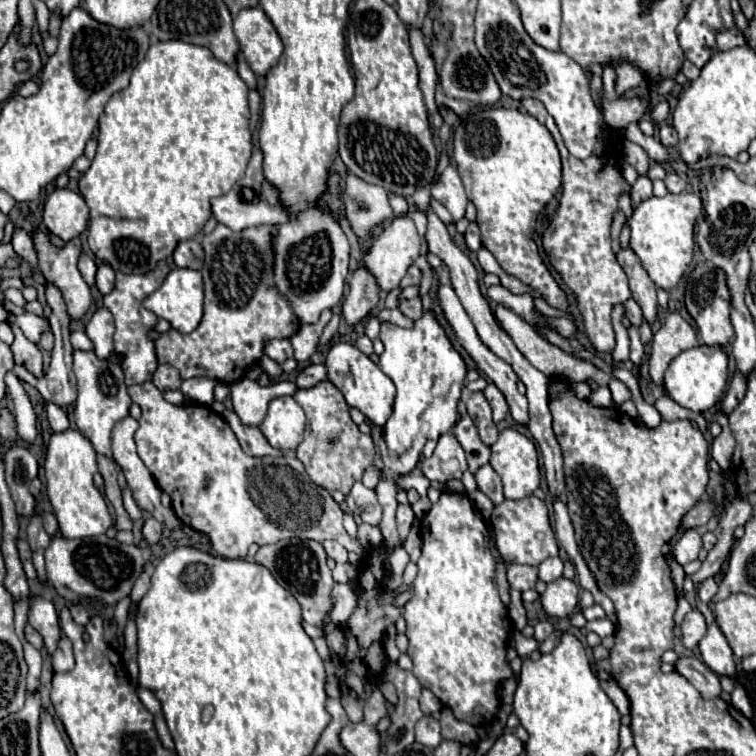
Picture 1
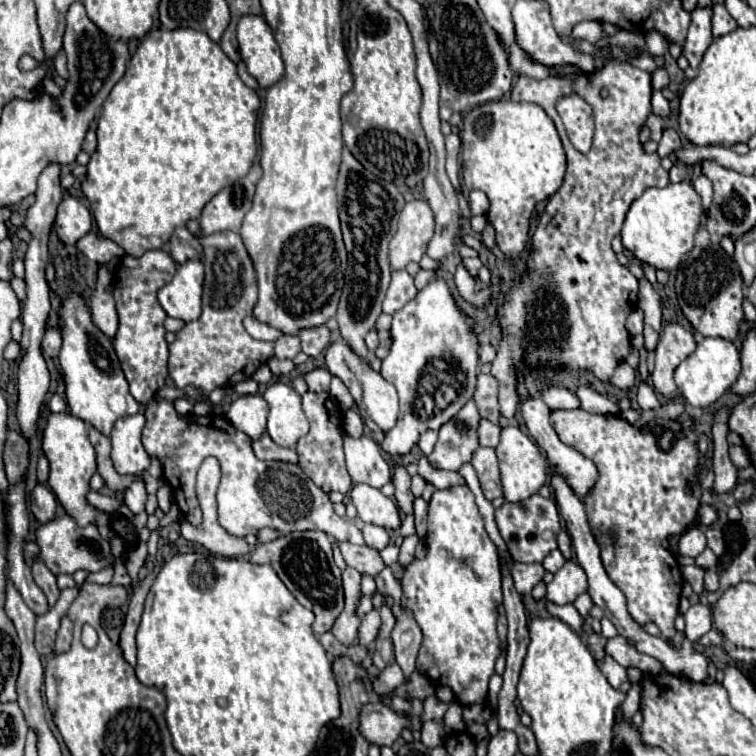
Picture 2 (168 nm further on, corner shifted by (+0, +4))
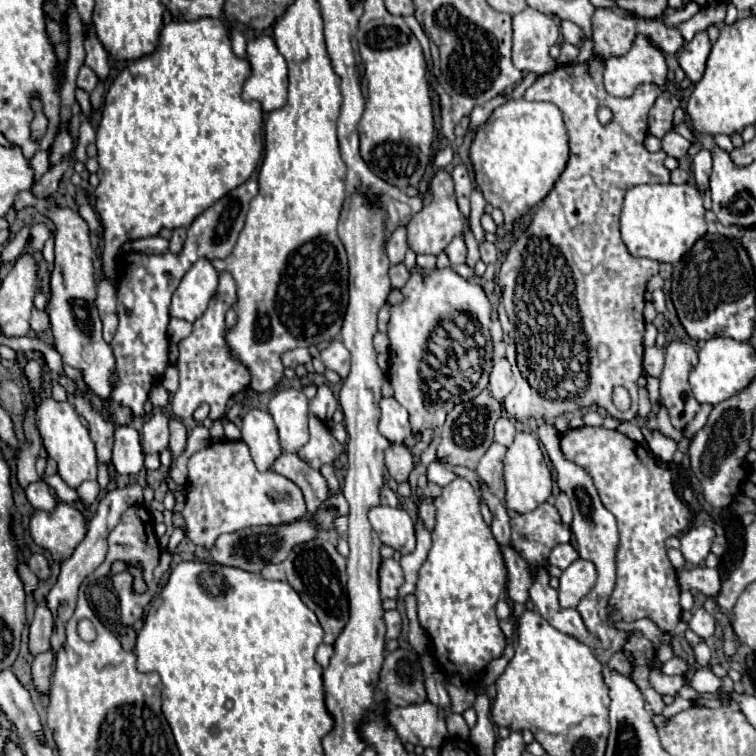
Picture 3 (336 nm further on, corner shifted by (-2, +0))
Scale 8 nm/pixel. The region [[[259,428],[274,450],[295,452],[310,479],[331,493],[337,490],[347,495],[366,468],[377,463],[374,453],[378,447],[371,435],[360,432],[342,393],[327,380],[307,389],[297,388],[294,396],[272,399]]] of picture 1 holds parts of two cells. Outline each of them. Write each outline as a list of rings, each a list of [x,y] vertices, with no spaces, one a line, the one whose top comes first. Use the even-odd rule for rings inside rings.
[[[320,381],[307,389],[297,388],[293,399],[302,407],[306,417],[303,441],[295,449],[296,457],[319,487],[331,493],[337,490],[347,495],[354,483],[362,479],[366,468],[377,463],[374,453],[378,447],[372,442],[371,435],[360,432],[350,417],[350,406],[330,381]]]
[[[282,396],[270,401],[259,428],[270,446],[285,454],[295,452],[303,441],[305,425],[306,417],[302,407],[294,401],[293,396]]]

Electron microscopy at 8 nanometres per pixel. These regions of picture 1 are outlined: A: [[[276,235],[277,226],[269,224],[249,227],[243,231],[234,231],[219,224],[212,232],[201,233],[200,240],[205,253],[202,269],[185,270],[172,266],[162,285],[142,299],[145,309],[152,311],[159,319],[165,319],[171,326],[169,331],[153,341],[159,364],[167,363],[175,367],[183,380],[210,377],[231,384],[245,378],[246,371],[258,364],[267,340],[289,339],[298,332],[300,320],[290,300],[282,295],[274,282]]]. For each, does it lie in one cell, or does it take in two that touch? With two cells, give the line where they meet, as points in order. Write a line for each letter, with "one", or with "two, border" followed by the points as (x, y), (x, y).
A: two, border (201, 270), (203, 282), (201, 320), (190, 332), (182, 333), (170, 328)

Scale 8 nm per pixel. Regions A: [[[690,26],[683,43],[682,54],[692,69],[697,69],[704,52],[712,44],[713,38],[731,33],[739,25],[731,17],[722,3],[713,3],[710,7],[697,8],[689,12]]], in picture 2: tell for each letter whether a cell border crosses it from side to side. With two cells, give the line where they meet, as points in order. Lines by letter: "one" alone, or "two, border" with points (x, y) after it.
A: two, border (711, 7), (710, 26), (713, 37)

